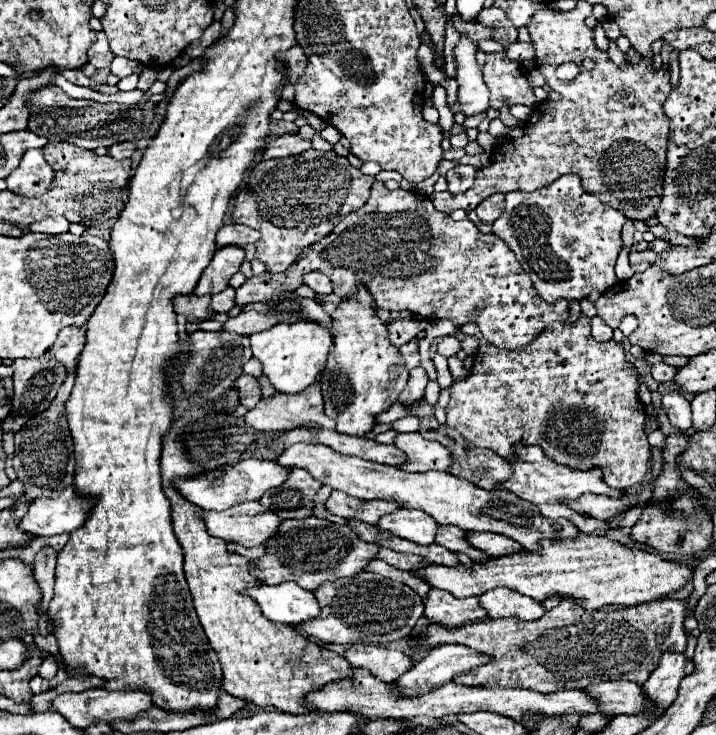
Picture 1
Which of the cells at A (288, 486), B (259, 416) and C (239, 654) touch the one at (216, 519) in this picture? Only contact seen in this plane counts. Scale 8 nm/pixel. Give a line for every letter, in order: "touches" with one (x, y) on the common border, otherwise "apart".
A: touches (269, 510)
B: apart
C: touches (209, 533)

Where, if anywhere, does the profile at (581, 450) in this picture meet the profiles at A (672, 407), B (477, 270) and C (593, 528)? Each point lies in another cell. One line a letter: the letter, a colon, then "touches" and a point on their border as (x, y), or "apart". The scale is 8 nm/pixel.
A: apart
B: touches (506, 348)
C: touches (564, 464)

